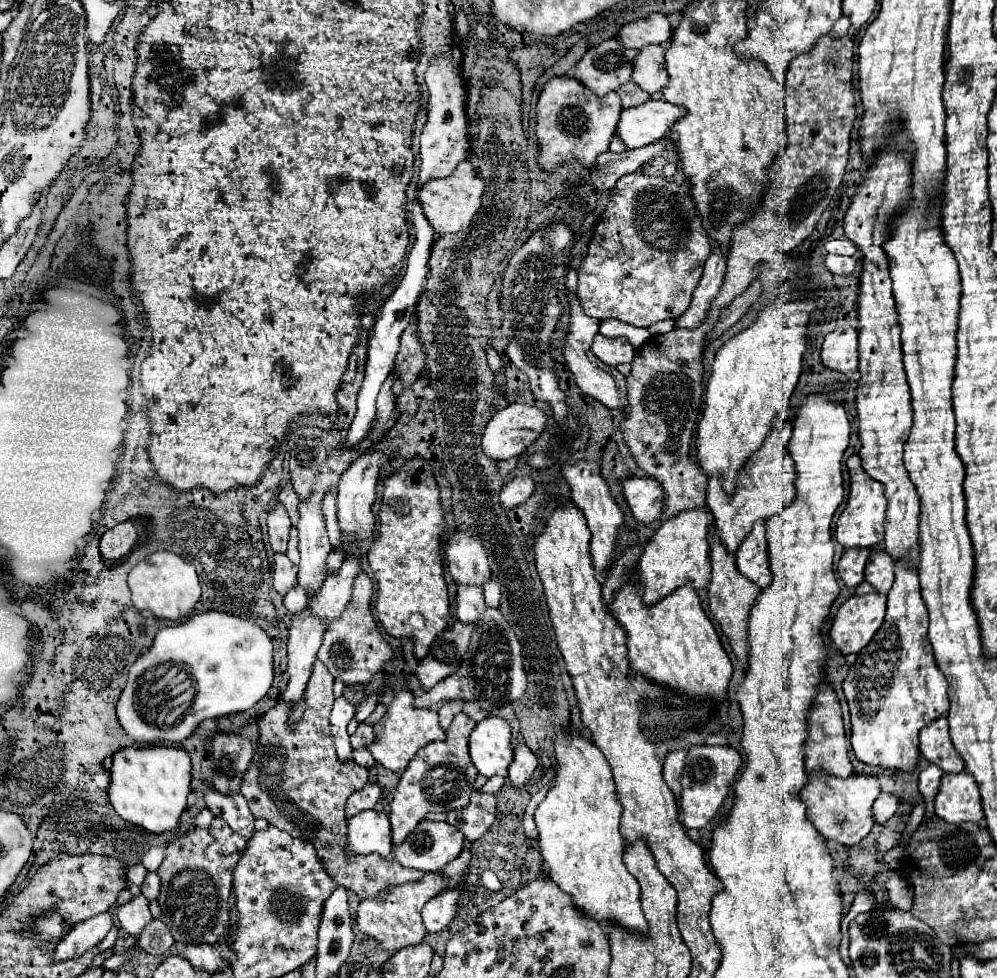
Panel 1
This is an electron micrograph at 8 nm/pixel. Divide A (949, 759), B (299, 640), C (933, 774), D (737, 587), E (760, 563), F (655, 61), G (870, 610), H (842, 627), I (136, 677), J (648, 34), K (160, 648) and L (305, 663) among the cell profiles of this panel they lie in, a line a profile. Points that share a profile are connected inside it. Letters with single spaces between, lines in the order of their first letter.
A
B L
C
D
E
F
G H
I K
J

